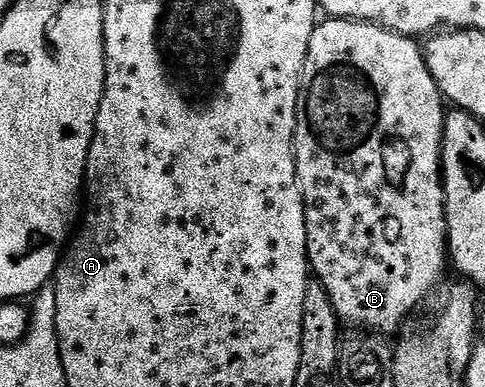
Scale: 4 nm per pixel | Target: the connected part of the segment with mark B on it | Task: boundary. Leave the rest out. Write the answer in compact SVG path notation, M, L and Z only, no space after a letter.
M350 18L319 21L310 37L298 93L294 159L298 169L298 187L302 189L306 209L306 256L310 259L313 277L327 292L342 324L354 326L350 328L357 328L362 332L377 332L383 336L394 333L397 335L407 325L408 319L415 313L413 310L434 289L439 289L438 281L441 280L446 266L448 270L446 193L442 187L442 129L448 110L436 80L432 80L432 72L428 72L423 47L417 46L418 44L413 38L405 38L371 22L354 22Z

